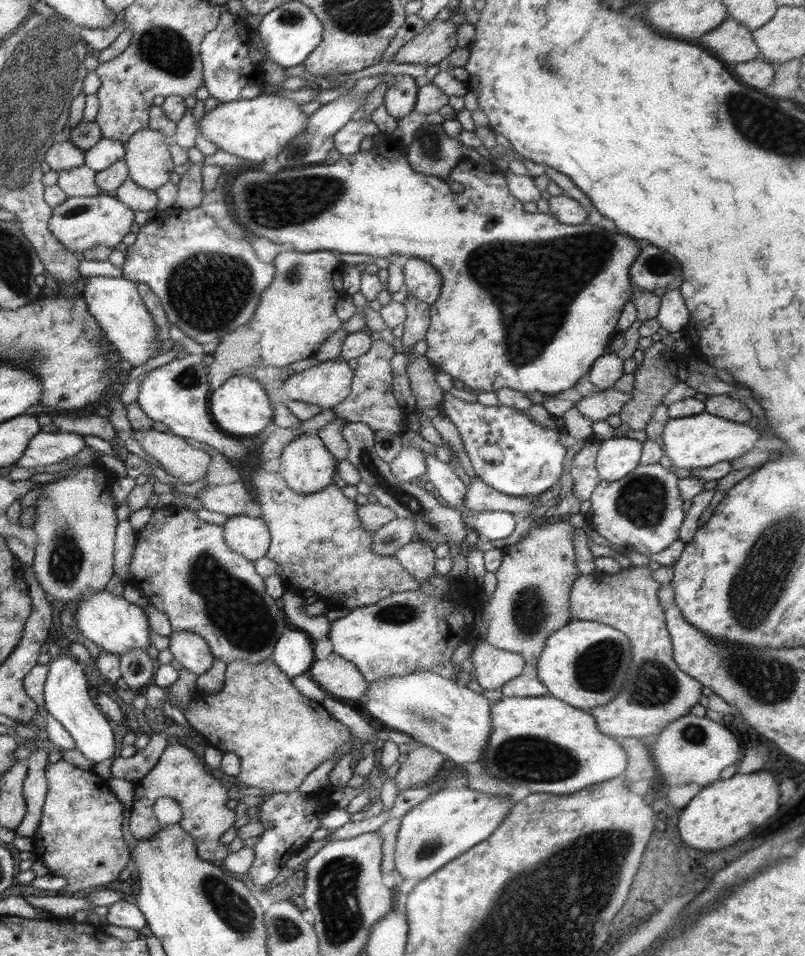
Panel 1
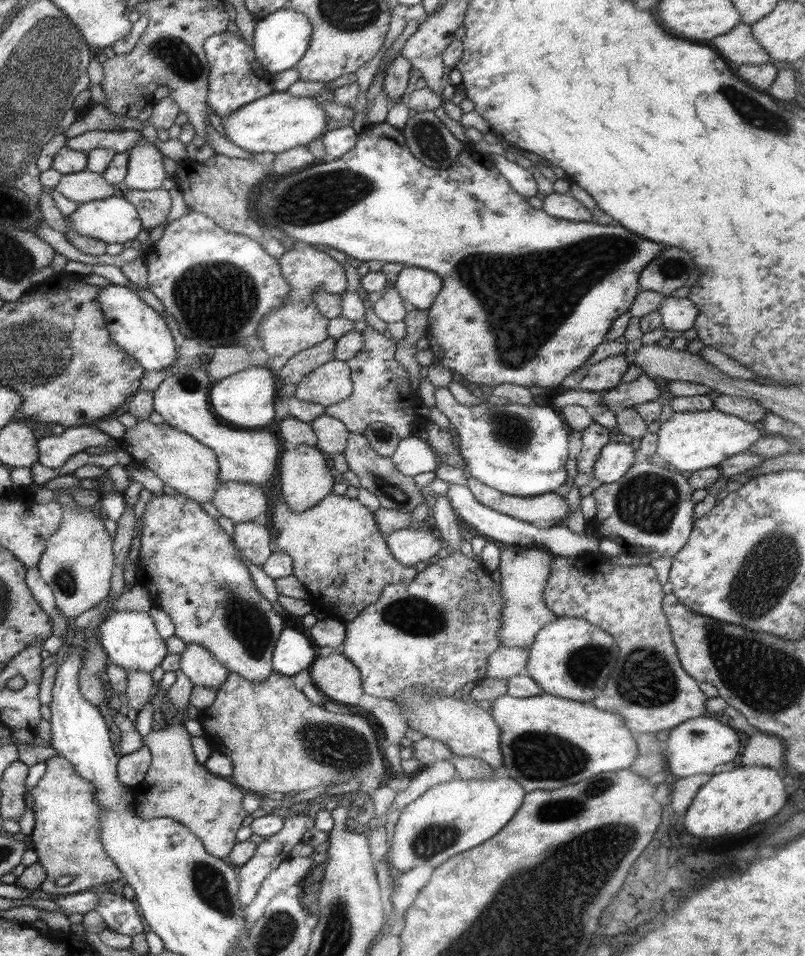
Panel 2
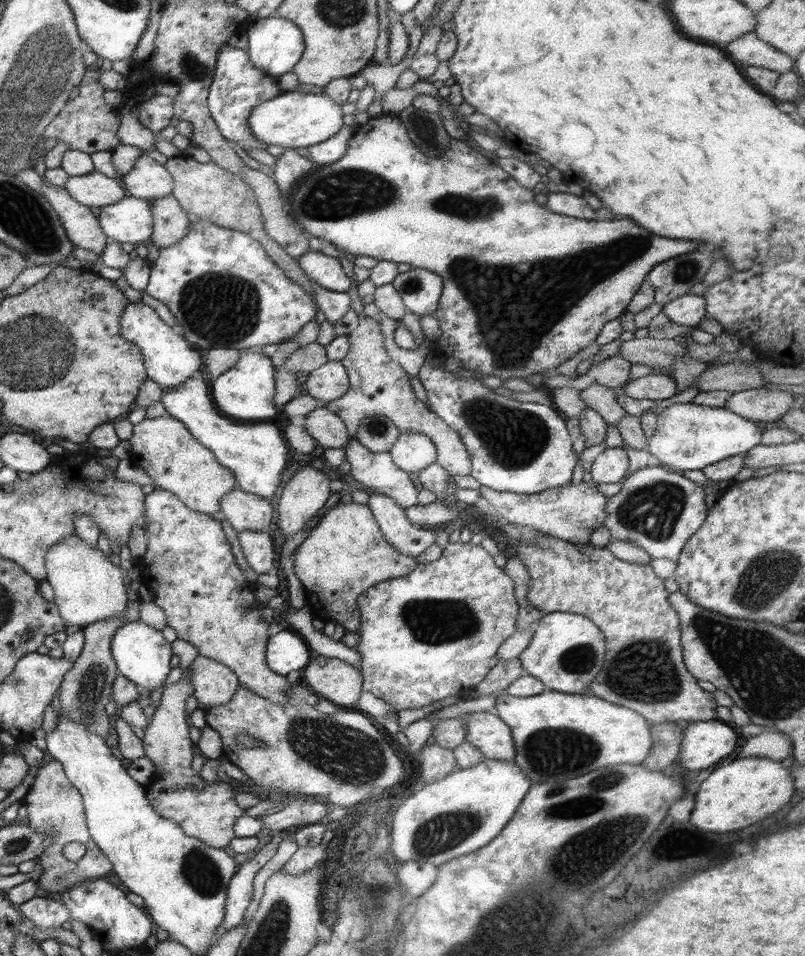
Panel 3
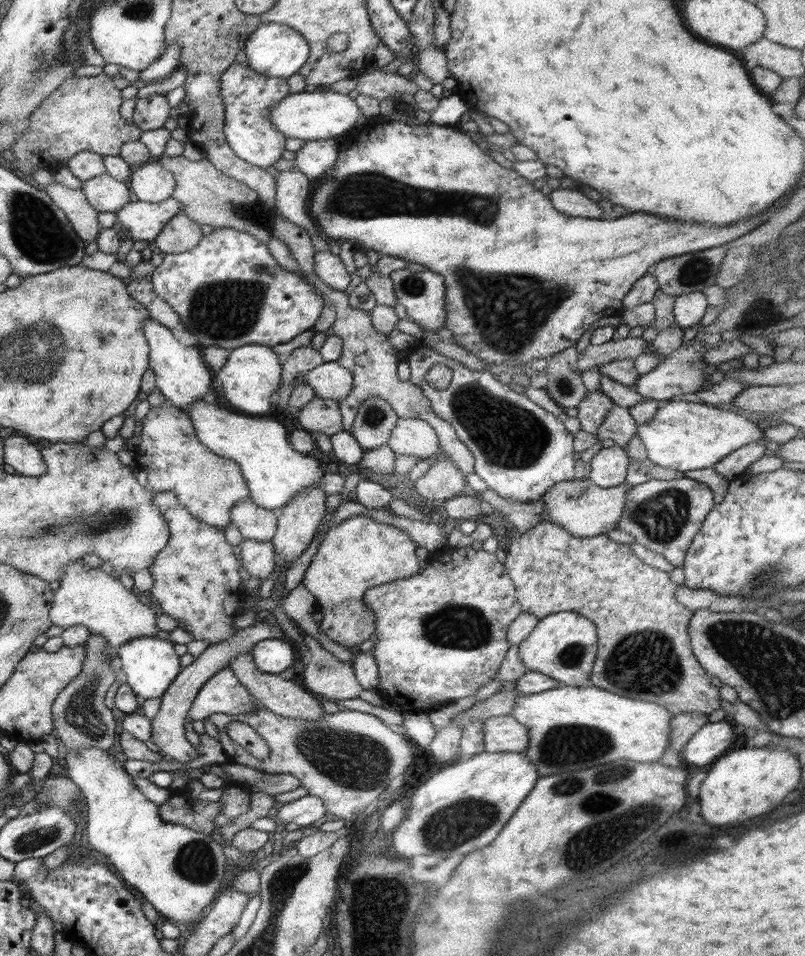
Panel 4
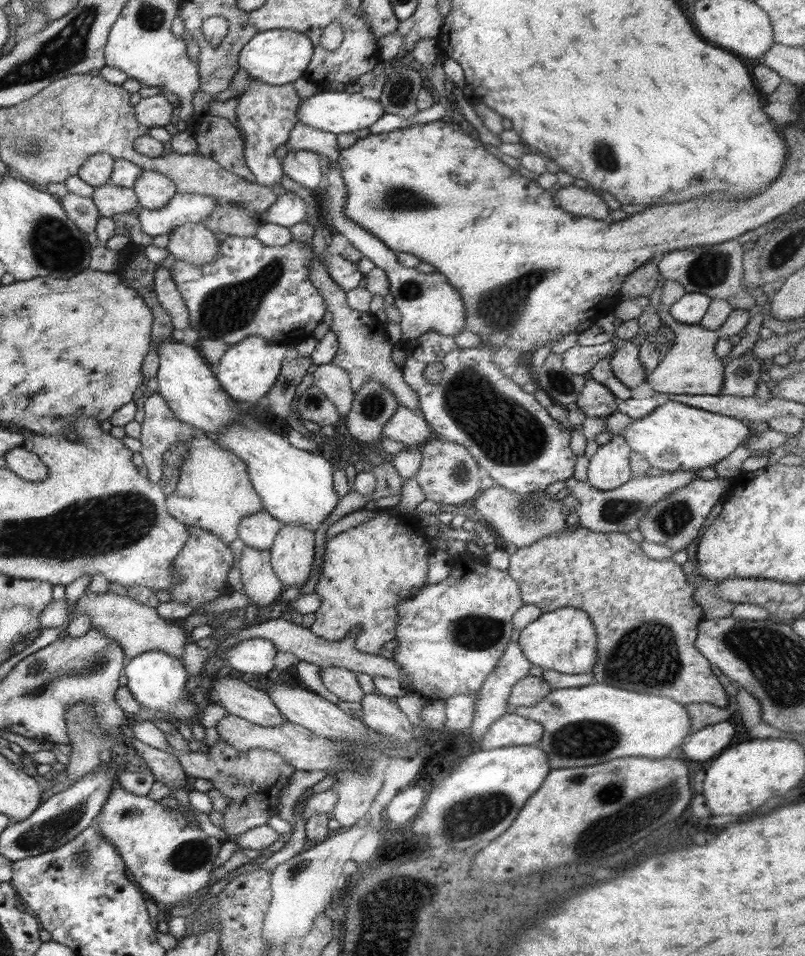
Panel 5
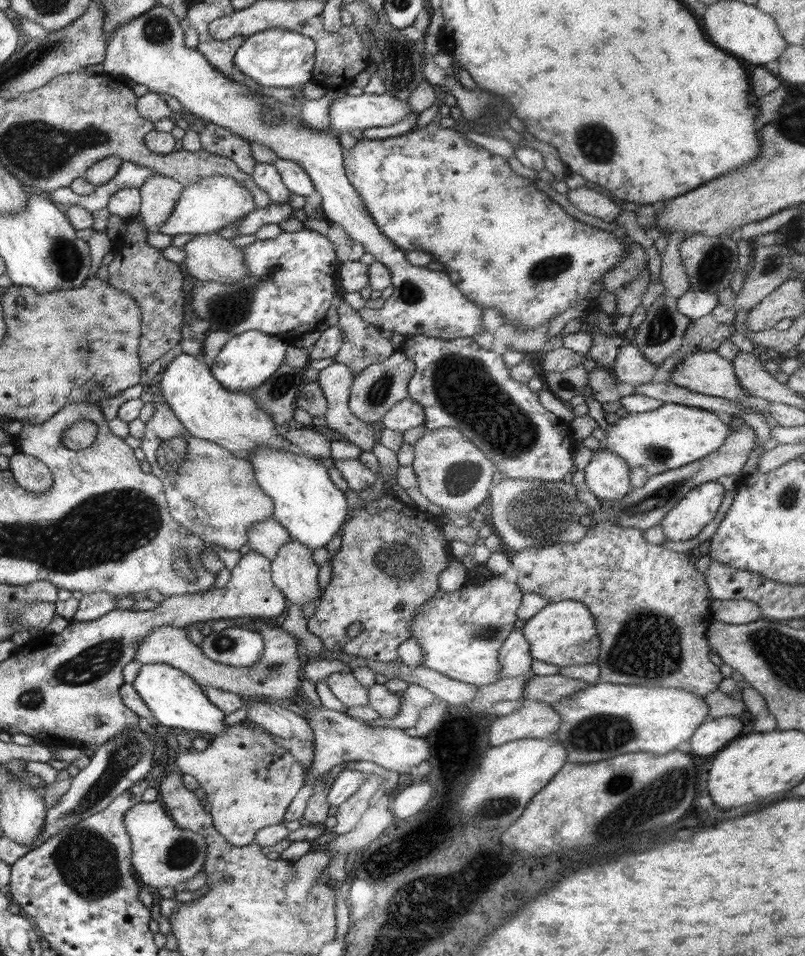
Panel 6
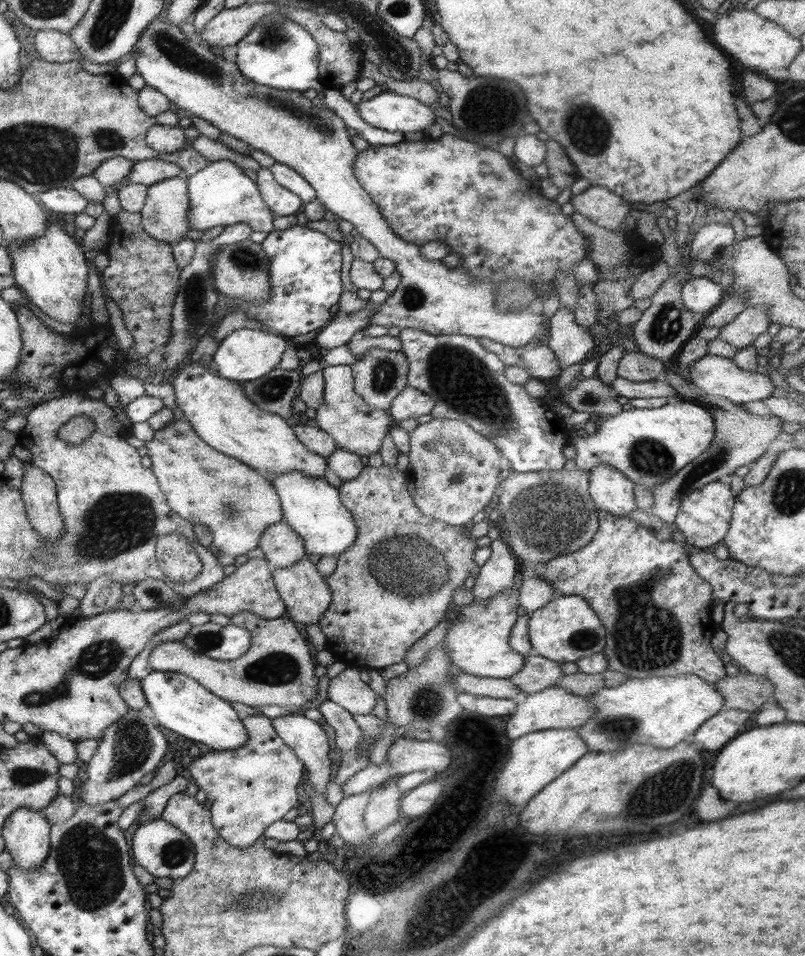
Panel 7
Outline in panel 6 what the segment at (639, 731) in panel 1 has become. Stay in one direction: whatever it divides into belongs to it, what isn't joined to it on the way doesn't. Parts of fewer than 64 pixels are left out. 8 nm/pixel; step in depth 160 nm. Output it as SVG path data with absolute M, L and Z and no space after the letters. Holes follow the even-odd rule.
M598 520L589 525L587 524L583 538L574 543L553 543L552 545L545 545L541 548L524 548L519 552L510 553L510 564L517 571L516 584L522 595L535 593L535 595L542 596L548 603L559 600L574 600L587 607L587 610L591 613L592 619L594 620L596 635L599 639L598 657L595 663L598 666L599 680L601 682L625 684L625 686L647 686L647 688L651 688L651 686L680 688L695 696L704 697L710 692L715 692L717 690L717 684L724 678L719 673L718 667L707 659L707 654L709 654L710 650L704 634L714 618L708 607L710 596L705 582L705 576L699 573L693 564L689 563L689 555L663 549L661 545L647 543L641 534L641 529L623 528L622 526L611 524L606 520Z

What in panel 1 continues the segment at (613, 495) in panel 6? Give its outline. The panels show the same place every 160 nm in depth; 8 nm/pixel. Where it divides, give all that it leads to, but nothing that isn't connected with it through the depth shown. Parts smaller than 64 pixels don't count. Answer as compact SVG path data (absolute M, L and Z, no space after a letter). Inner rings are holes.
M625 436L603 440L594 462L601 481L613 482L640 464L642 443Z

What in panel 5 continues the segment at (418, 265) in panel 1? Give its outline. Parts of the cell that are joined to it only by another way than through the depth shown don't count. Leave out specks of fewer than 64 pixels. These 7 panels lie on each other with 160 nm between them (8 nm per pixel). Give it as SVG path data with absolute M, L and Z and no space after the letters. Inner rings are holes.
M324 162L328 168L326 194L329 200L328 216L331 224L338 234L342 234L351 243L353 248L359 250L363 257L368 258L375 267L380 268L386 274L388 280L388 293L393 296L393 306L398 310L401 318L399 328L401 328L401 341L409 341L427 332L435 332L440 336L455 336L462 331L465 324L465 313L463 313L463 301L458 292L447 282L447 279L437 273L419 273L414 268L401 266L395 258L395 253L374 236L365 232L354 222L347 220L342 213L344 203L345 187L343 179L336 164Z

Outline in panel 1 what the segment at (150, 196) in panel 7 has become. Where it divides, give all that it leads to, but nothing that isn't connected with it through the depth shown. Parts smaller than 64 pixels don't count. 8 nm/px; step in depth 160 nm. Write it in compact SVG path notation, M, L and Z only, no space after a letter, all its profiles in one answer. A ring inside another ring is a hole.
M141 129L134 132L125 142L124 158L128 177L141 188L154 191L170 180L174 164L169 152L170 138L155 129Z

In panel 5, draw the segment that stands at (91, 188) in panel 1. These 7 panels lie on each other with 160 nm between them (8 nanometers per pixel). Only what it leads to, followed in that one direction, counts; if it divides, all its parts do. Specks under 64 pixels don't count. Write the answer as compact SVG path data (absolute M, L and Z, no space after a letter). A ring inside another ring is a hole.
M109 182L93 187L90 197L100 216L111 217L121 212L131 213L138 208L138 200L132 188L120 187Z

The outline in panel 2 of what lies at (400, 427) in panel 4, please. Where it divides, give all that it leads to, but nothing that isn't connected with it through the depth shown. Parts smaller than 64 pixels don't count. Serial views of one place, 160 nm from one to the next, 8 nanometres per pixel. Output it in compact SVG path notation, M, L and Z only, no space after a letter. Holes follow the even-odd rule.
M412 434L400 440L390 461L401 474L413 478L423 472L435 471L437 458L431 450L428 444Z

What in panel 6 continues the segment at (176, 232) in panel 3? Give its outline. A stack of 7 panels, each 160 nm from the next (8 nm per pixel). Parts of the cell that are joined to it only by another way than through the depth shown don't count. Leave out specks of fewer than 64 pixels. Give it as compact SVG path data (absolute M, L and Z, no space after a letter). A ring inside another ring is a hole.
M218 232L195 235L182 246L184 264L187 272L200 281L219 281L223 284L231 284L246 275L243 264L242 248L232 245L229 239L224 239Z

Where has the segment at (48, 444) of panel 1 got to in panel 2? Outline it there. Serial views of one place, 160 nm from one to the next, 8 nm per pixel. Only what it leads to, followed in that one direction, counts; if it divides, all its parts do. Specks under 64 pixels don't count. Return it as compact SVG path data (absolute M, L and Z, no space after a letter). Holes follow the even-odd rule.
M91 424L64 428L59 436L45 436L37 440L37 462L47 468L60 467L70 456L97 446L121 445L121 440L111 439Z

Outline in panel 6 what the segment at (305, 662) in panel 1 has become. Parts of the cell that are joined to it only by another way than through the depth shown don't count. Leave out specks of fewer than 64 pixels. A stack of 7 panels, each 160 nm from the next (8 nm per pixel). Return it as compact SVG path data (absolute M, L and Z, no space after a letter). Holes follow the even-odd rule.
M228 627L219 632L212 631L203 636L202 653L217 664L227 666L249 666L262 655L263 639L249 627Z

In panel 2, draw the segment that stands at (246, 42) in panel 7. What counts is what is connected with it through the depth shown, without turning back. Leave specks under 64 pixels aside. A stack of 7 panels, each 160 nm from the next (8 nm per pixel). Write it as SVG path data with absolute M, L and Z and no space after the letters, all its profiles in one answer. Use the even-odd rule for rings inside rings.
M285 7L271 12L271 14L256 21L254 26L251 48L253 49L255 60L270 73L278 73L294 68L309 46L311 31L311 23L302 12Z

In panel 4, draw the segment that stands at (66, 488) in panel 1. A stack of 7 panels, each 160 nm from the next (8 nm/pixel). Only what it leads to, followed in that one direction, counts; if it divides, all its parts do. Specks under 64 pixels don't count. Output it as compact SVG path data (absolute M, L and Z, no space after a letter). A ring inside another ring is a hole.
M81 559L69 561L55 590L49 618L53 626L69 628L81 625L93 634L101 635L114 651L127 640L142 636L163 636L155 628L155 612L137 599L137 592L127 590L118 578L104 573L99 567L86 567Z

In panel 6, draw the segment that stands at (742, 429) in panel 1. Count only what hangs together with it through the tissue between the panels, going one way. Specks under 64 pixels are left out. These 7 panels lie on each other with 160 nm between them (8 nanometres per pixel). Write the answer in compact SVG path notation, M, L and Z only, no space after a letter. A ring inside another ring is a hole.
M663 403L649 412L628 413L615 424L603 424L603 418L597 418L597 424L605 430L605 440L599 444L600 448L619 456L630 469L643 468L649 476L682 467L694 460L703 459L703 456L711 455L724 444L727 435L732 434L730 426L719 420L714 413L673 403Z

